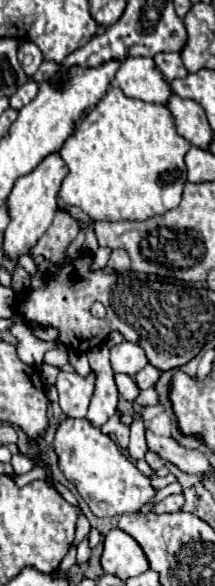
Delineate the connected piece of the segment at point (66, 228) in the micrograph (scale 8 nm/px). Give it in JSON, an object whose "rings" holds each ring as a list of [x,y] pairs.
{"rings":[[[58,211],[52,225],[48,227],[48,231],[40,239],[40,243],[30,251],[30,255],[32,257],[42,255],[44,259],[52,259],[54,263],[62,265],[60,255],[64,255],[64,247],[74,239],[74,233],[78,231],[76,225],[78,223],[68,213]]]}

